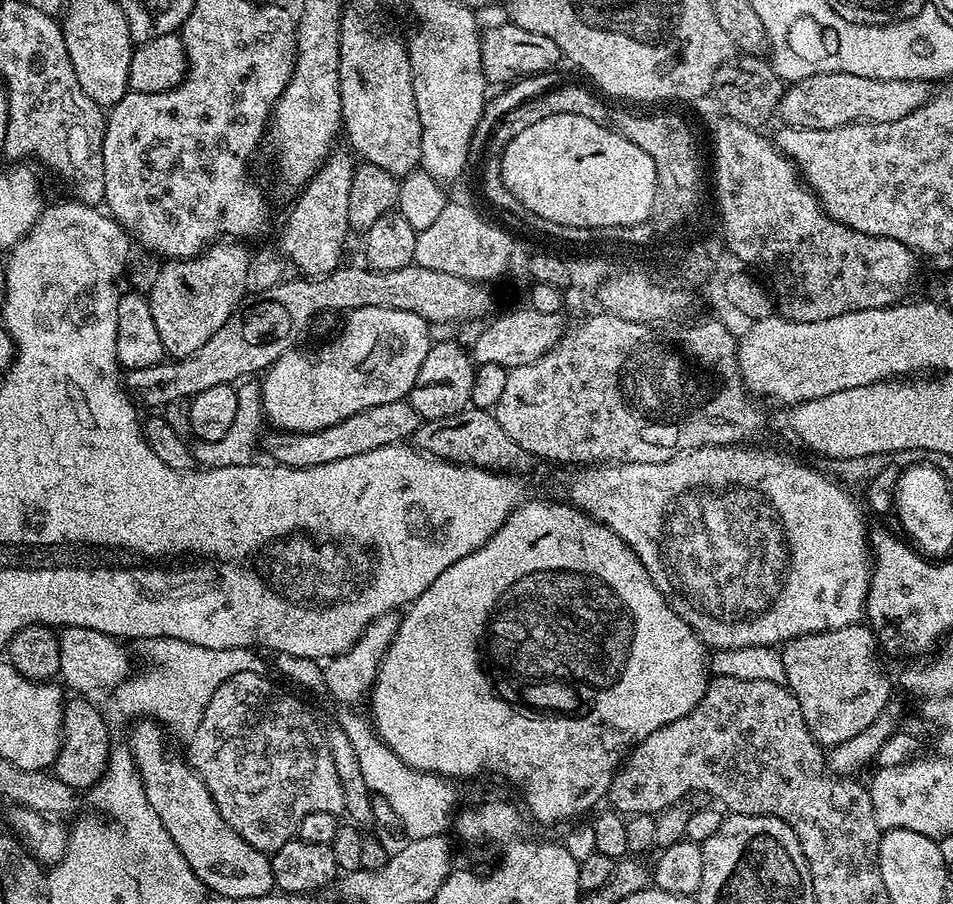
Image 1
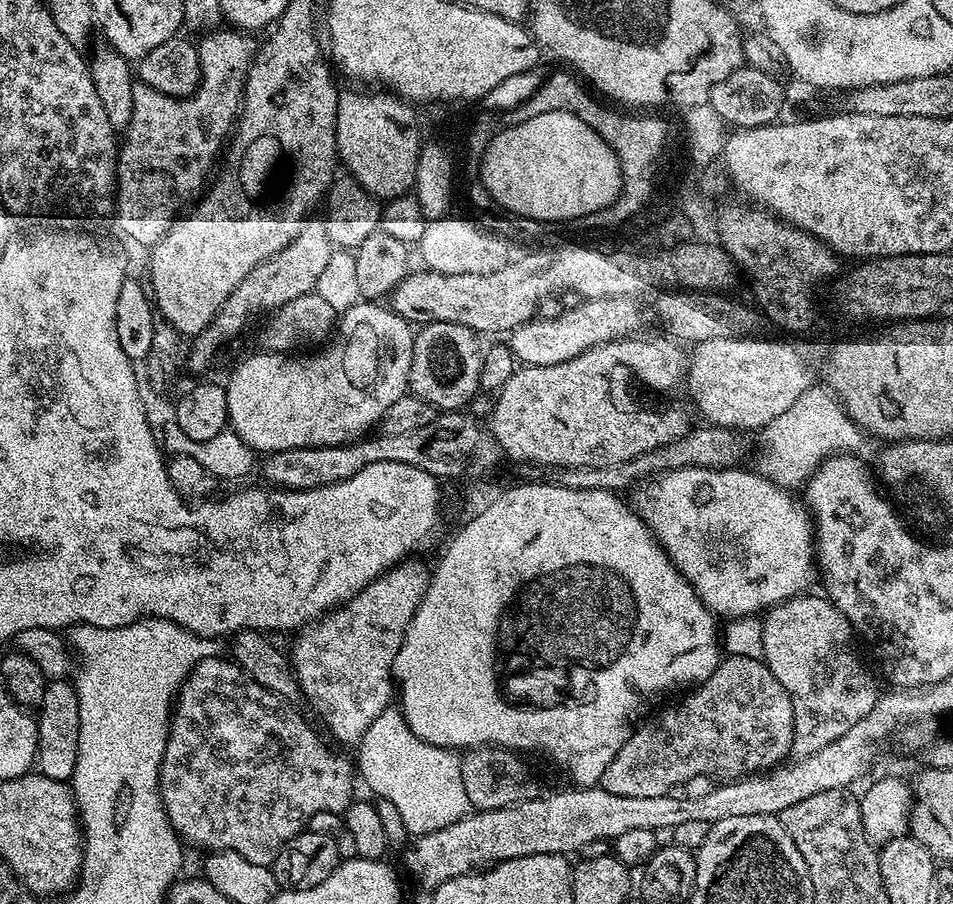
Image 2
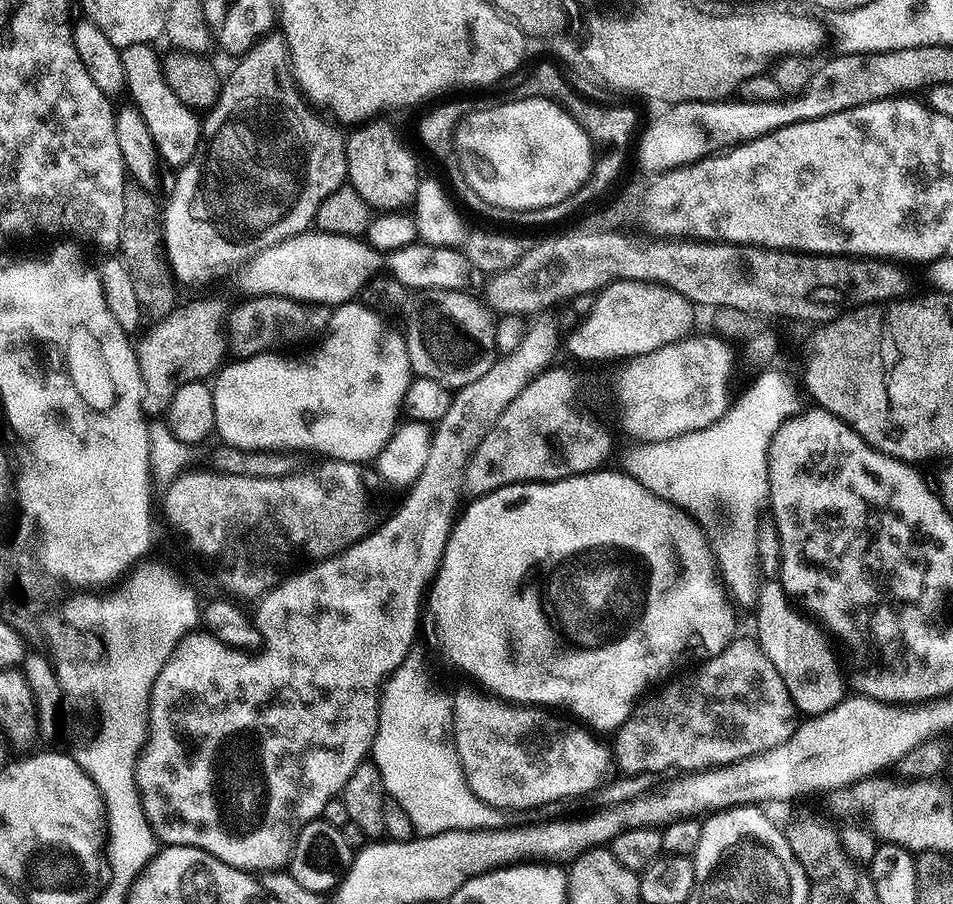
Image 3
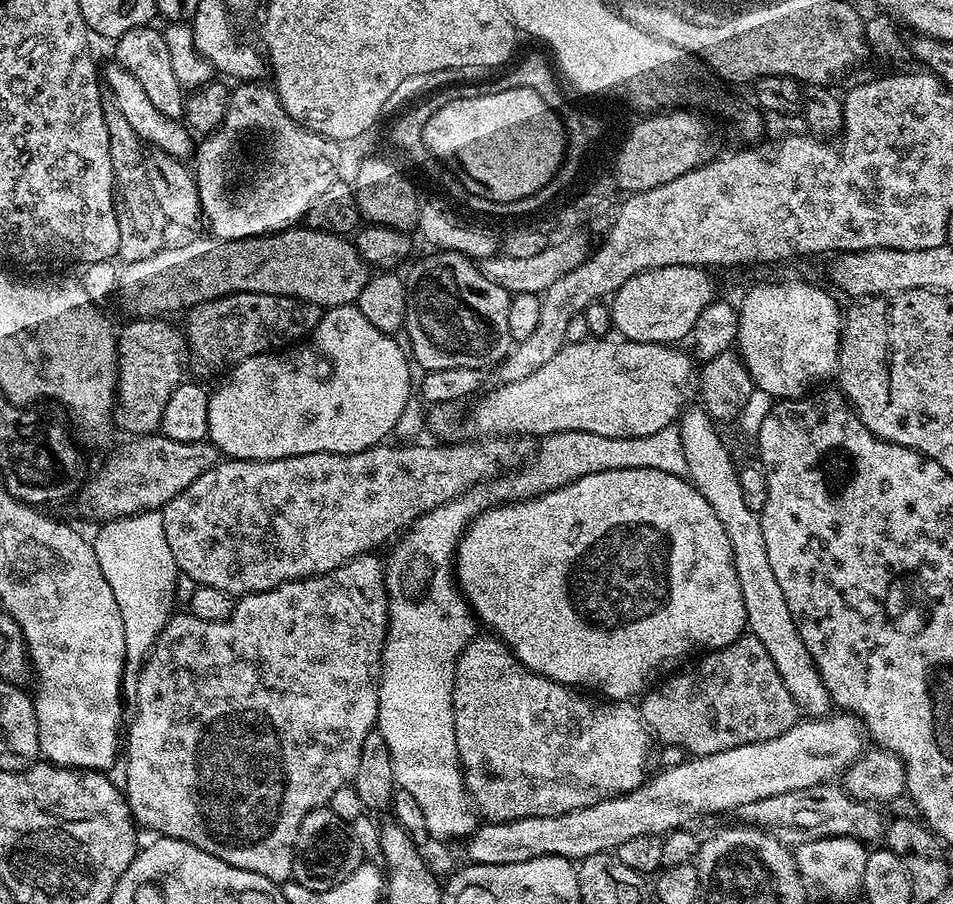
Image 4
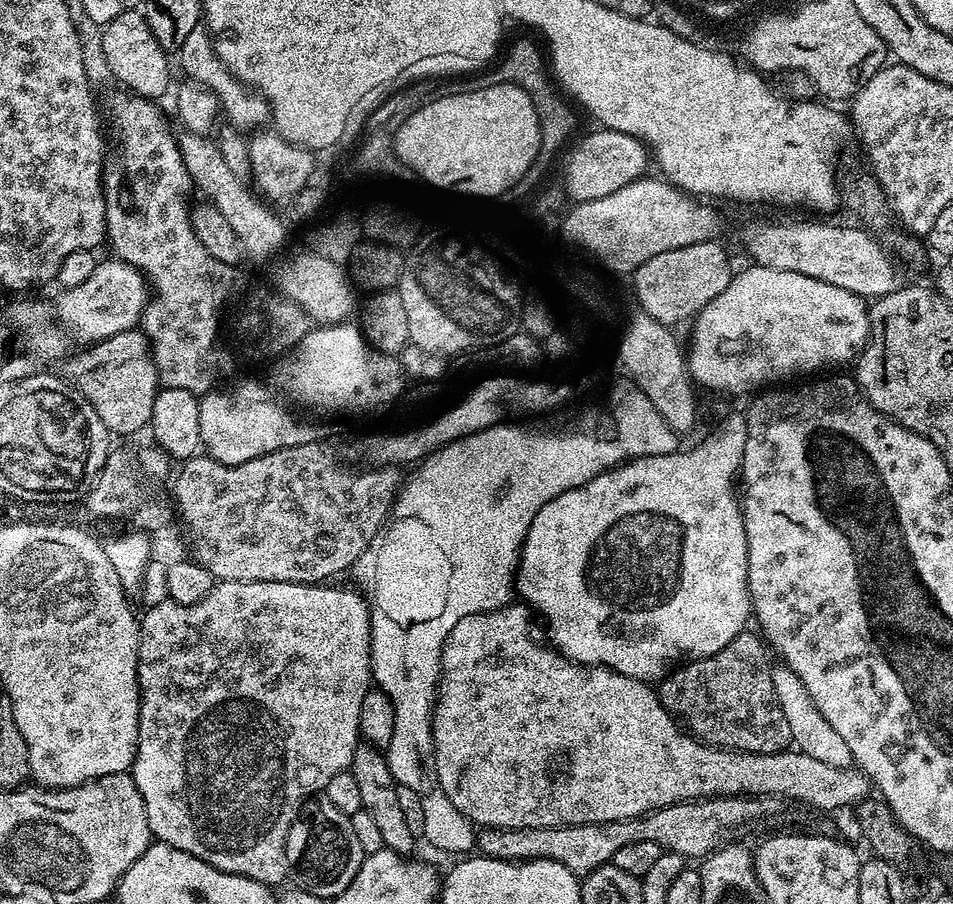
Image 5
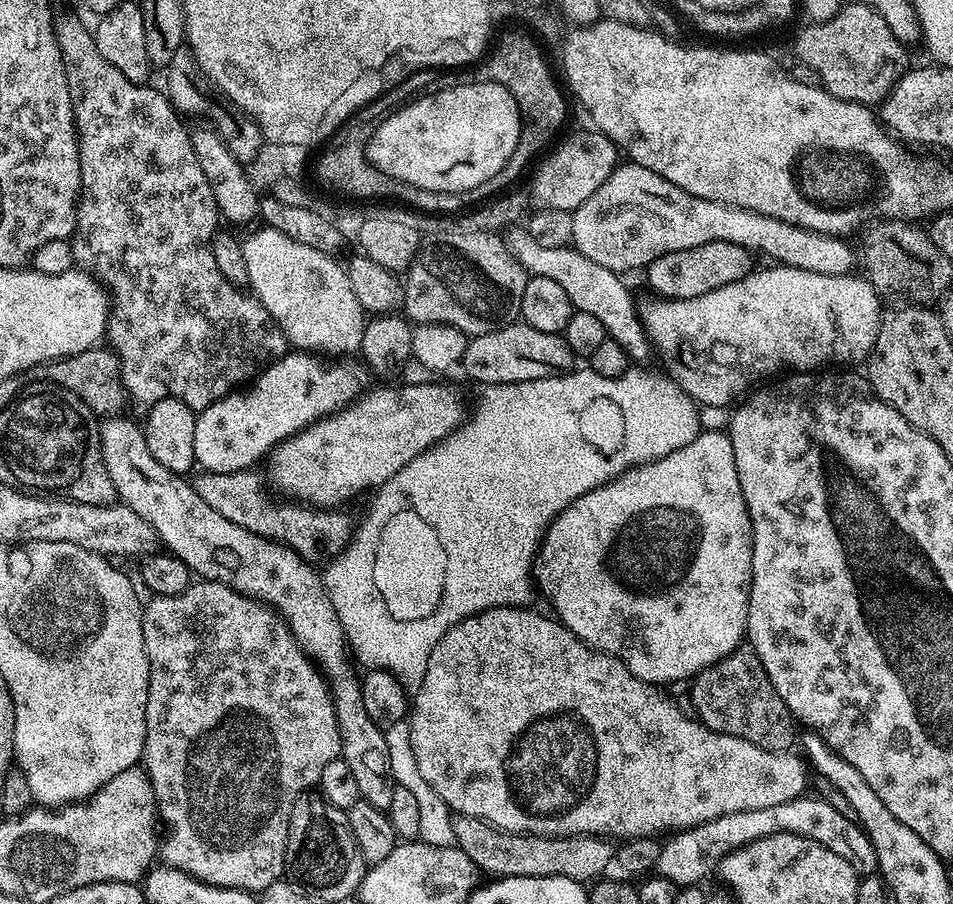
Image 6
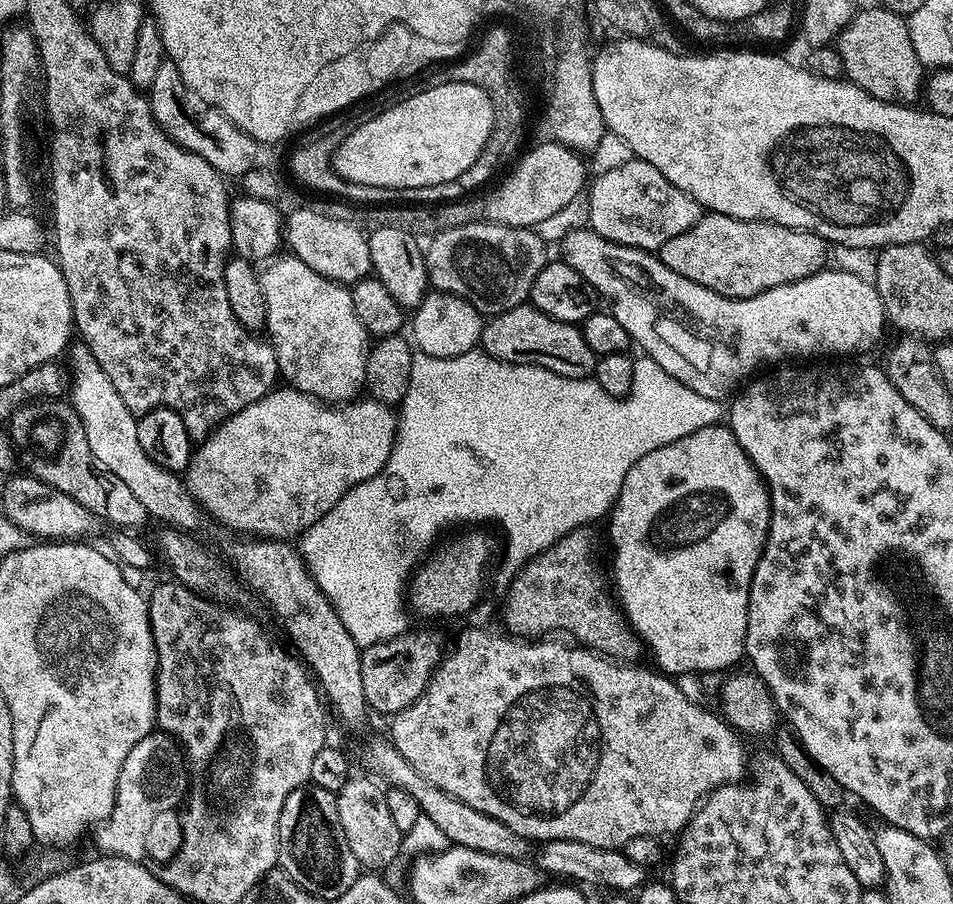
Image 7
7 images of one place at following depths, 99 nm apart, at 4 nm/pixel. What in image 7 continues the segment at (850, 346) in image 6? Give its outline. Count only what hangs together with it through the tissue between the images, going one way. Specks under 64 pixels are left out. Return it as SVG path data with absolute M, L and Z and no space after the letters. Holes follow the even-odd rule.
M591 230L573 233L567 241L566 246L576 255L567 257L566 261L568 265L581 276L583 283L587 285L592 292L593 290L601 292L601 294L612 303L610 312L614 318L622 324L623 329L626 330L626 334L629 335L631 343L635 345L636 348L637 346L640 347L641 349L639 351L643 353L643 355L648 356L654 362L658 362L658 366L662 366L662 370L666 370L666 374L670 374L674 378L678 378L678 382L690 386L690 390L698 390L698 394L702 394L706 398L714 398L721 402L727 401L729 397L753 375L751 372L754 371L755 368L762 367L763 364L772 364L768 366L776 366L781 362L795 361L792 360L795 356L848 358L851 357L848 356L851 352L864 352L867 348L874 347L875 344L879 342L880 335L883 334L884 328L886 329L886 317L884 315L884 307L882 306L882 298L878 294L875 283L873 283L871 279L863 280L862 277L855 276L852 272L828 272L829 270L821 270L814 273L812 276L802 278L798 282L790 282L782 286L768 288L766 291L754 294L745 300L735 300L729 296L718 294L706 286L698 286L698 282L690 282L685 276L674 274L674 270L670 270L661 262L659 255L644 252L641 248L628 248L624 244L615 244L613 240L606 240L597 232Z

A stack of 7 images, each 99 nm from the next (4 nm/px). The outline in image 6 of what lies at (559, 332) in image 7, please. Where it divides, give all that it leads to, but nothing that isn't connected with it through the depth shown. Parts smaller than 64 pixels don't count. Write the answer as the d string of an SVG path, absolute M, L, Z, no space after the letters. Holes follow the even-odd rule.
M523 322L505 324L481 336L473 336L467 341L464 356L459 367L464 367L468 376L473 376L480 386L490 384L512 384L537 380L543 376L563 374L573 367L574 355L563 335L542 333Z

